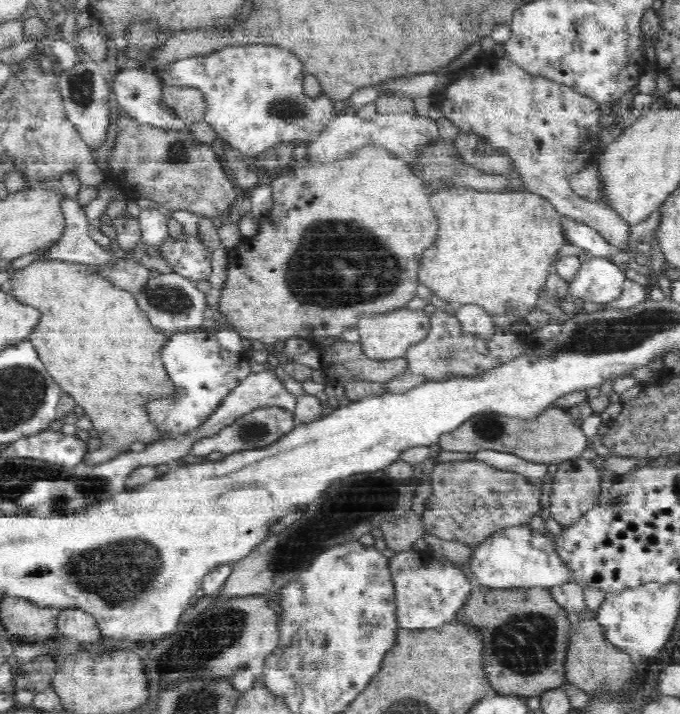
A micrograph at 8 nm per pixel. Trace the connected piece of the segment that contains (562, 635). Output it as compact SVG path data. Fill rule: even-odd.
M475 584L456 620L474 626L482 634L484 672L488 672L493 694L531 697L558 689L566 682L565 658L572 614L552 598L549 588L488 588ZM489 590L495 594L493 605L484 600Z

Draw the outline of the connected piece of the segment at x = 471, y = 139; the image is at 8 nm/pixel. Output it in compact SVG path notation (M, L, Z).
M459 132L452 144L463 153L467 164L484 174L505 176L513 170L509 156L478 134Z

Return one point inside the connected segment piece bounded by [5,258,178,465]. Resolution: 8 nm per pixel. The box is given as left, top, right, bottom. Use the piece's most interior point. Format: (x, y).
(100, 348)

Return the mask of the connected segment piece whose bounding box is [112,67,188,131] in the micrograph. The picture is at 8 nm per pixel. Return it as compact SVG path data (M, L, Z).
M133 67L121 69L112 85L121 113L128 112L138 122L156 128L168 129L169 131L186 131L188 123L178 118L178 115L164 104L161 95L159 95L161 87L159 78L153 78L148 70Z

